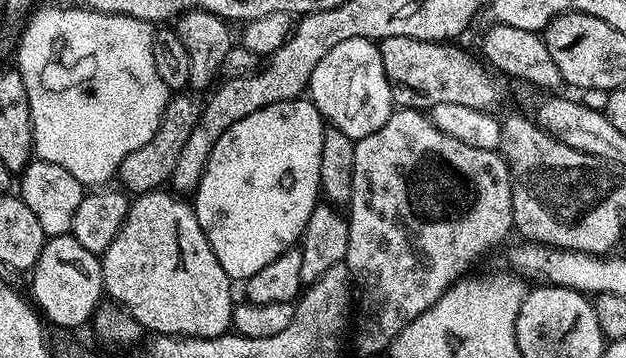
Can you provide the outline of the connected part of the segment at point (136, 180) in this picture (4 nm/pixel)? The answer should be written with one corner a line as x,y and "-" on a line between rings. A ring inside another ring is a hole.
176,94
169,99
164,117
160,119
160,125
154,134
154,138
150,138
150,142
146,142
146,146
136,150
134,154
130,154
122,162
118,180
125,184
123,187
129,193
155,192
163,189
171,181
174,166
178,163
178,156
182,154
182,148
186,146
190,134
198,126
202,111
201,101
198,102
194,97
184,95
186,94

